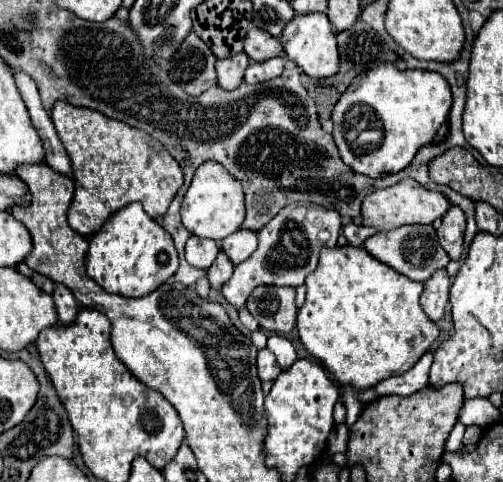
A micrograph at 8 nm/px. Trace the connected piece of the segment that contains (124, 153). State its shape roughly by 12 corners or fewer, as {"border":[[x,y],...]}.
{"border":[[54,104],[74,164],[68,222],[94,236],[118,208],[152,218],[184,184],[156,138]]}

